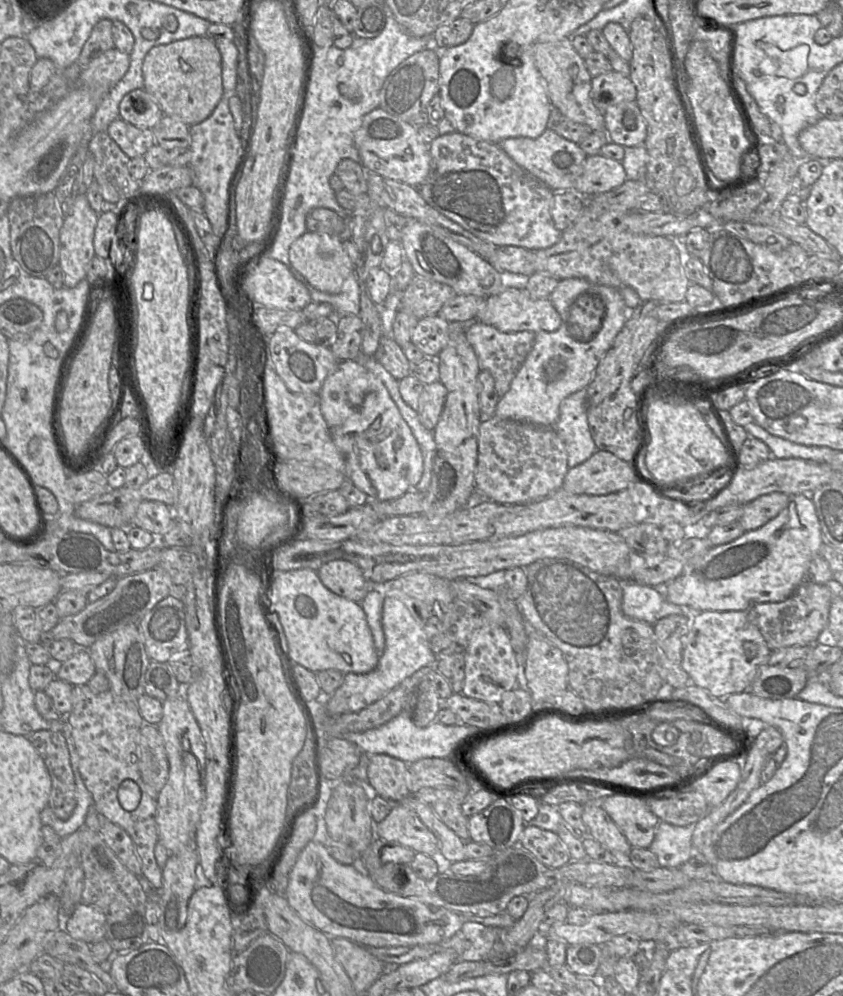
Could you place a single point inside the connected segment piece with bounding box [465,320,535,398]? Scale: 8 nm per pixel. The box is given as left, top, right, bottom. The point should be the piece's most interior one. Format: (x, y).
(502, 354)

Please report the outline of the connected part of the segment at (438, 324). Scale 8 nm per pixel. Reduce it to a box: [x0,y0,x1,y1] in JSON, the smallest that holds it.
[411,315,449,358]

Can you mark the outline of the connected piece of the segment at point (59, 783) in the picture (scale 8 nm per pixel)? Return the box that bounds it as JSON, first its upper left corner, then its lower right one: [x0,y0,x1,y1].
[26,730,76,820]

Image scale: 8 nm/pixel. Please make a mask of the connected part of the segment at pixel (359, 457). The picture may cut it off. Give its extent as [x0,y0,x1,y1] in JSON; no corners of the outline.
[320,360,423,501]

